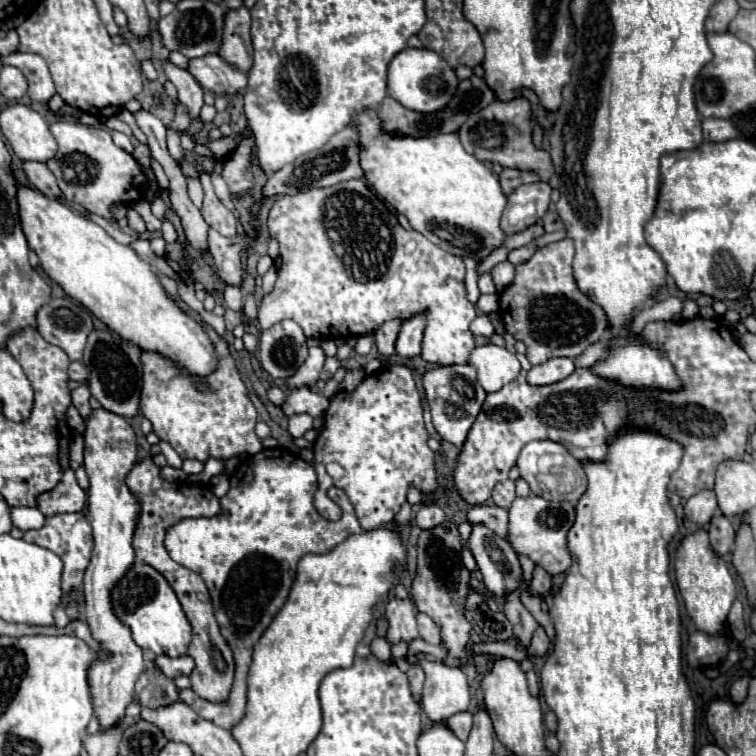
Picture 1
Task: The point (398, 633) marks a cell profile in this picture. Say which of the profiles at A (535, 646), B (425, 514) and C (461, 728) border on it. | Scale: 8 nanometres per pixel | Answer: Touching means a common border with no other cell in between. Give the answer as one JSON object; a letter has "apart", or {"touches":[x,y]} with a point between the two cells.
{"A":"apart","B":"apart","C":"apart"}

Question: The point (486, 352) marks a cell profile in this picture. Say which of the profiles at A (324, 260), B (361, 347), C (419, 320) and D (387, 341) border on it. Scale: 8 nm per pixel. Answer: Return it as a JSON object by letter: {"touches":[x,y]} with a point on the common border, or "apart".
{"A":{"touches":[475,348]},"B":"apart","C":"apart","D":"apart"}

